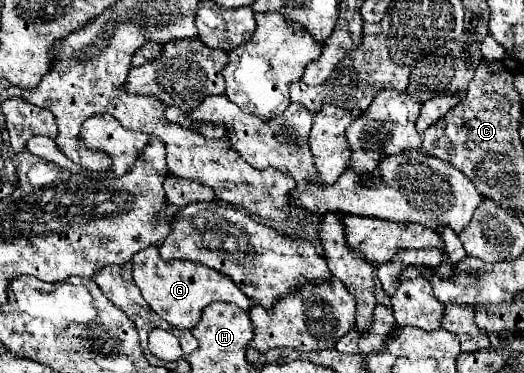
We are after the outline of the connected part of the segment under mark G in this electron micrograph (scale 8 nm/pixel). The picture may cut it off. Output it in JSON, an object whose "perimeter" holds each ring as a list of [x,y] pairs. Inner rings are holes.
{"perimeter":[[[155,245],[133,255],[133,281],[141,289],[143,299],[167,321],[199,321],[203,309],[213,301],[233,303],[243,311],[249,311],[251,307],[251,299],[231,277],[225,277],[223,273],[205,265],[197,265],[193,261],[163,261],[159,255],[159,247]]]}

